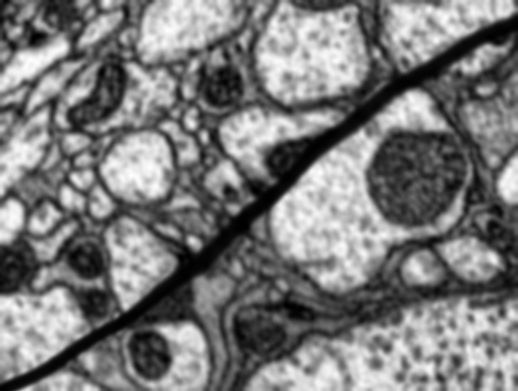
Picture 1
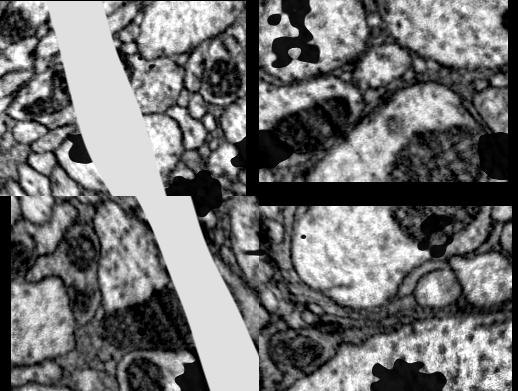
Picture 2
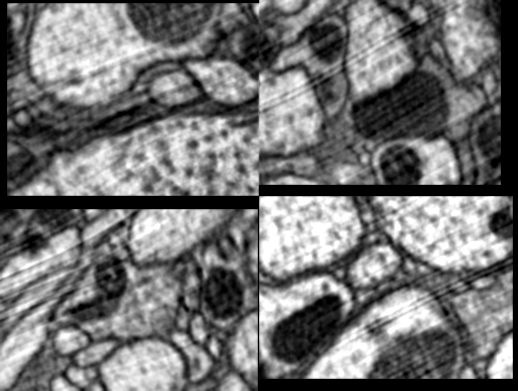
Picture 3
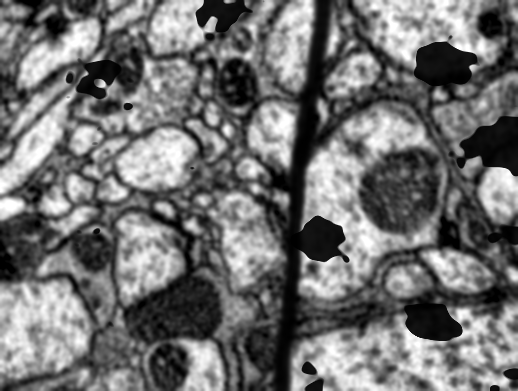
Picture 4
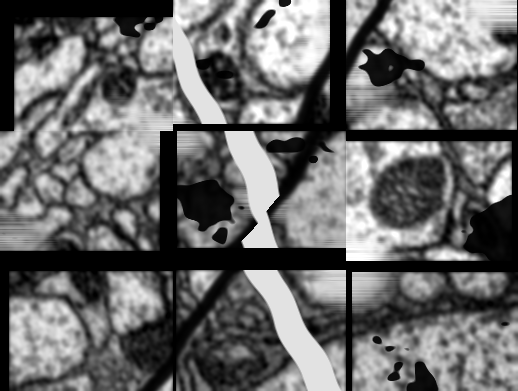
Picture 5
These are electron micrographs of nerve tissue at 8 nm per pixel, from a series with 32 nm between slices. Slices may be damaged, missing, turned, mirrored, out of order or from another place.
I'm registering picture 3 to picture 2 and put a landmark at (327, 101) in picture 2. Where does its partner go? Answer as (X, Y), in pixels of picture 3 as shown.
(319, 301)

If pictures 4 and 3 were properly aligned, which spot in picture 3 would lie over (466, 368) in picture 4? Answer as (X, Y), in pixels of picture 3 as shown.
(222, 182)

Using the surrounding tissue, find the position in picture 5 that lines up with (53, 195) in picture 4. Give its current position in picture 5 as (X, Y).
(24, 196)

